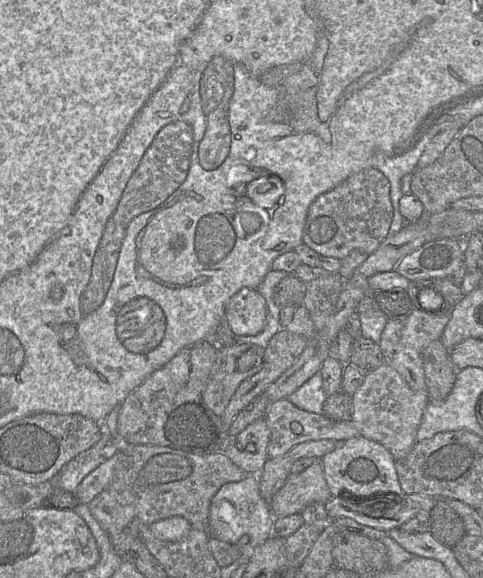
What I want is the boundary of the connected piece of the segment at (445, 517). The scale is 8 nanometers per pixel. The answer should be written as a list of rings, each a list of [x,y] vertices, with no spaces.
[[[436,501],[429,513],[429,522],[433,537],[452,550],[467,533],[461,517],[442,501]]]

